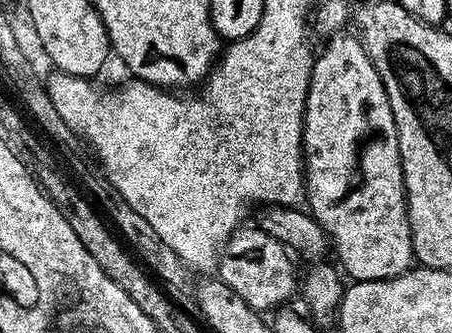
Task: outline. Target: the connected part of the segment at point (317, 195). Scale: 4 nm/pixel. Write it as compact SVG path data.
M333 33L328 36L329 44L320 52L316 52L309 88L305 98L305 120L303 121L303 133L301 134L301 153L303 156L303 170L305 172L304 194L309 195L308 210L314 219L317 220L325 234L329 236L332 250L337 250L336 262L340 270L350 280L362 283L363 281L375 281L376 279L394 279L404 275L406 271L414 266L415 256L413 254L413 238L411 229L407 225L407 209L405 208L405 178L401 168L401 154L399 153L399 137L395 129L395 117L391 113L391 101L387 97L387 89L371 61L371 57L365 52L360 38L356 34L345 35L346 33Z

